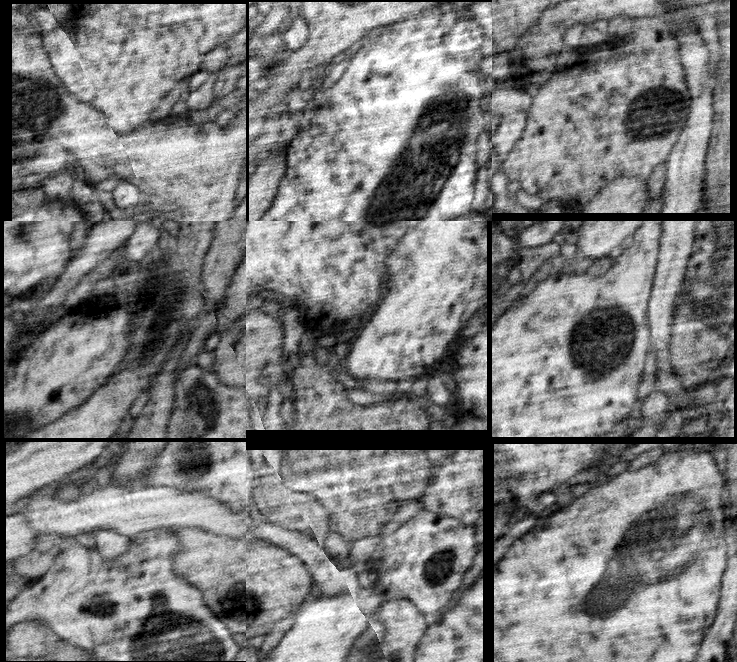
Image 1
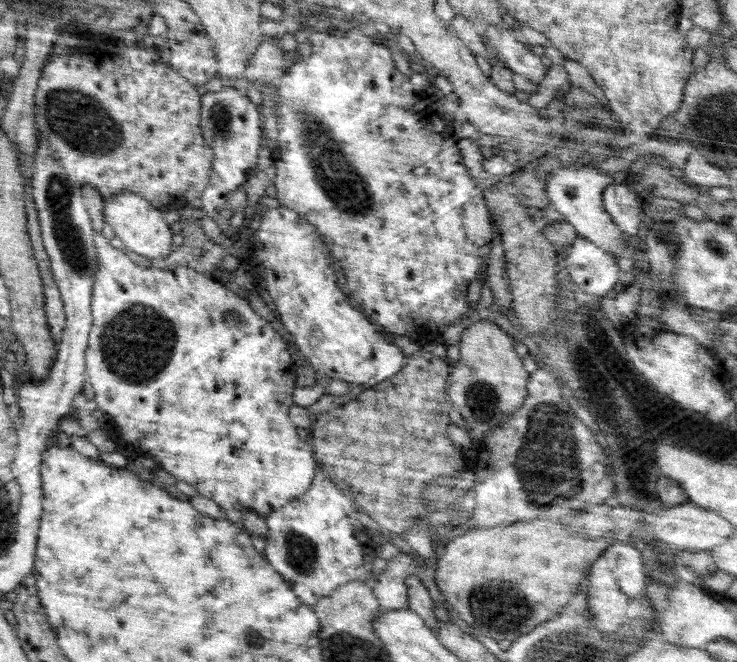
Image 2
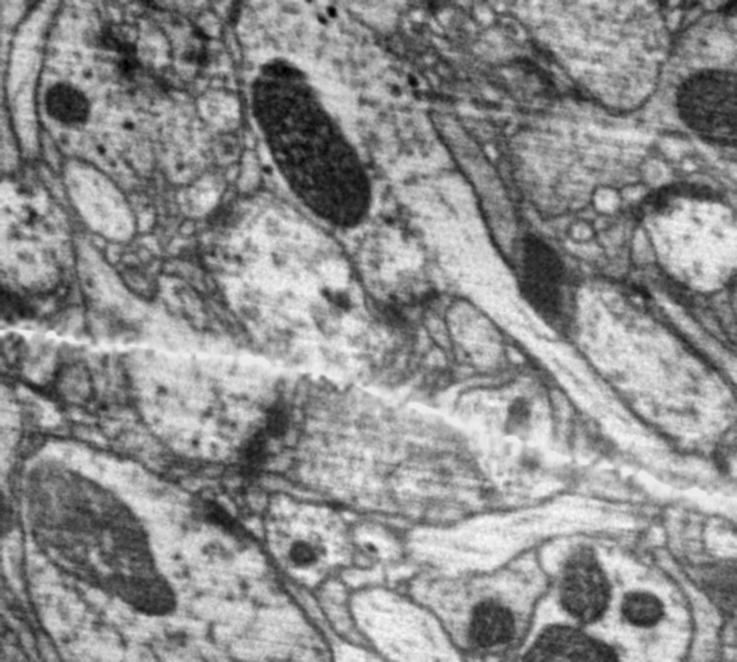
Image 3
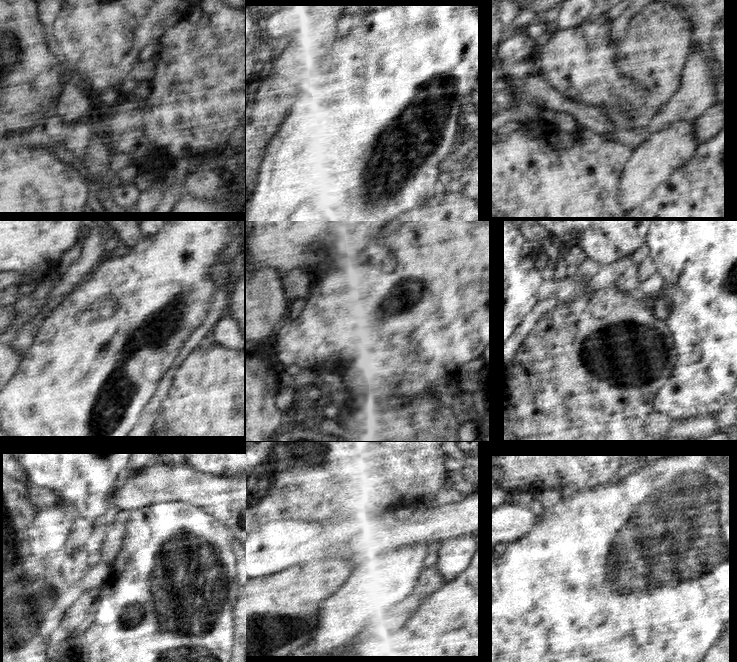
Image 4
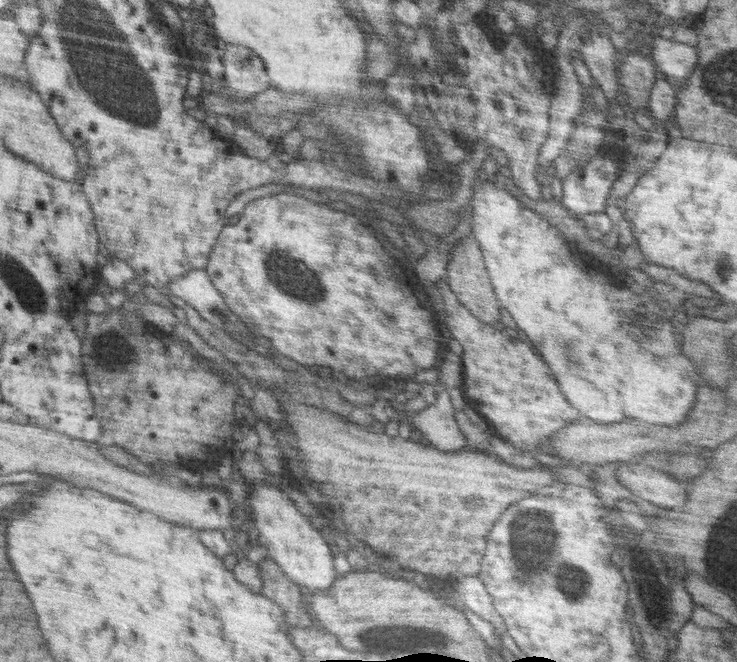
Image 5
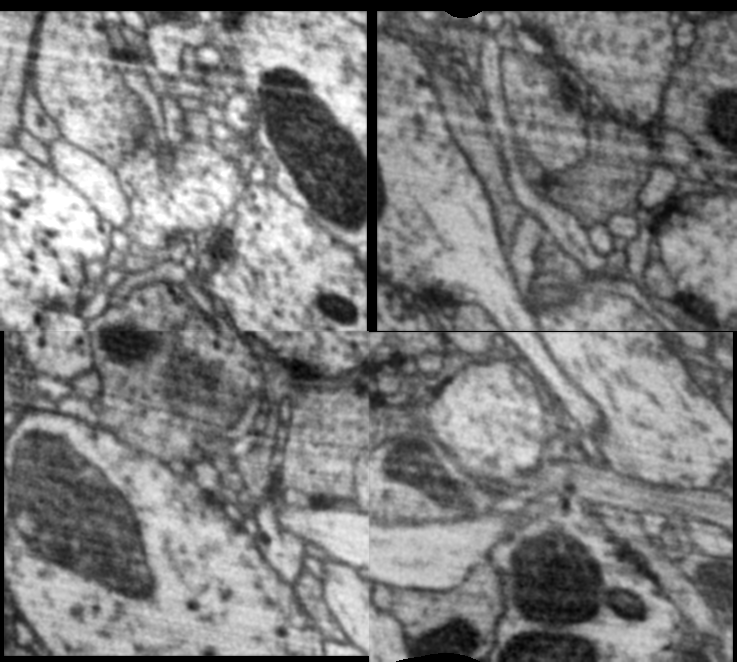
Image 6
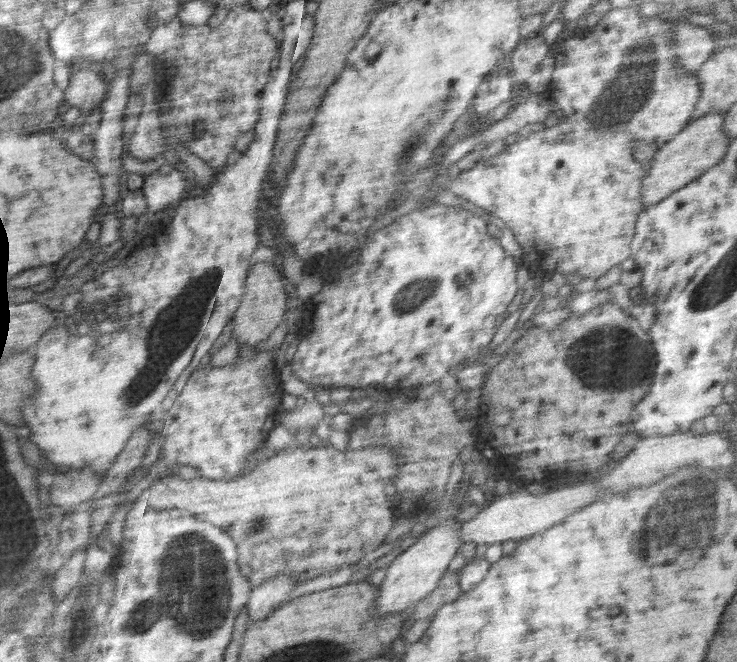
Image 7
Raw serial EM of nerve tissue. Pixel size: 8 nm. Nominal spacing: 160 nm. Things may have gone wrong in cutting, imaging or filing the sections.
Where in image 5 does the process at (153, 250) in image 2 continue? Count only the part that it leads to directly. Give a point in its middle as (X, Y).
(13, 111)

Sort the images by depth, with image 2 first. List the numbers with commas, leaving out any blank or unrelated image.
2, 1, 3, 6, 4, 7, 5

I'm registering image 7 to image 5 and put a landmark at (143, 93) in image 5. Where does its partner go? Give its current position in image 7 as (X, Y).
(594, 108)

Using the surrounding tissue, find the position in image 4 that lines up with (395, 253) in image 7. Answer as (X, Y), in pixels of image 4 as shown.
(396, 246)

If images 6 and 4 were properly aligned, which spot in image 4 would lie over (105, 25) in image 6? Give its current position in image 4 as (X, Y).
(610, 15)

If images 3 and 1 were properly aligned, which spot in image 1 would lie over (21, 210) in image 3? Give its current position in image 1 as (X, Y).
(703, 207)

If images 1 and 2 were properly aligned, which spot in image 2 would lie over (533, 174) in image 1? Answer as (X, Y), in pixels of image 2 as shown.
(201, 172)

